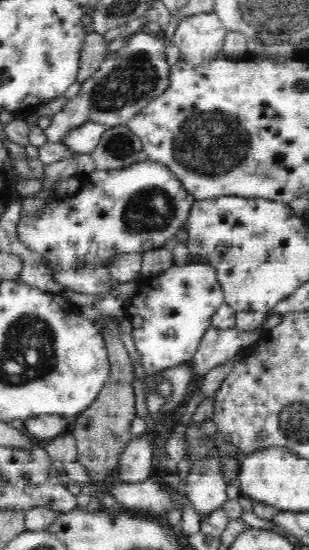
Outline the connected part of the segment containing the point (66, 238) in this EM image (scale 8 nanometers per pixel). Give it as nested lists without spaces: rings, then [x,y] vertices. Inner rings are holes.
[[[144,162],[124,171],[93,171],[81,181],[82,190],[66,202],[49,202],[51,189],[45,186],[38,200],[23,198],[21,205],[24,211],[36,211],[38,216],[16,225],[19,239],[45,256],[56,273],[109,270],[120,255],[160,250],[184,230],[196,210],[194,197],[162,164]]]

